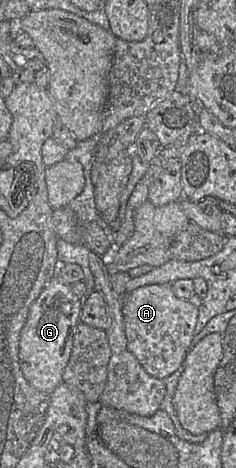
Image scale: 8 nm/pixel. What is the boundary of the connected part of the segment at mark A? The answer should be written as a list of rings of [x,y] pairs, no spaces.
[[[171,284],[142,286],[122,296],[122,314],[128,350],[150,376],[165,379],[182,366],[194,337],[198,308],[177,298]]]

